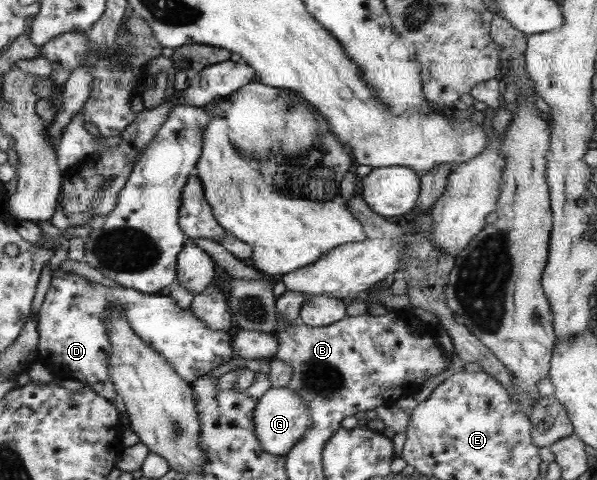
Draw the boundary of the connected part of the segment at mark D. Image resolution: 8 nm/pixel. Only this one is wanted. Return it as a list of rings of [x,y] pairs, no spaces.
[[[58,268],[52,273],[51,286],[36,320],[39,332],[36,350],[38,366],[43,368],[49,377],[79,380],[99,396],[113,401],[117,393],[110,379],[108,352],[111,343],[106,330],[106,316],[111,309],[123,311],[133,332],[145,344],[158,350],[177,374],[189,384],[195,378],[207,375],[213,368],[227,364],[235,357],[230,345],[232,332],[237,330],[234,325],[227,332],[215,330],[195,316],[191,307],[181,308],[169,295],[145,294],[127,287],[107,287]]]

